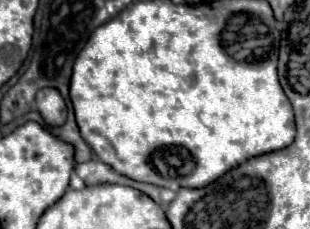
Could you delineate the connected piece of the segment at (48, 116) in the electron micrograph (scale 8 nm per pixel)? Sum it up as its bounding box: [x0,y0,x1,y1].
[36,88,66,126]

